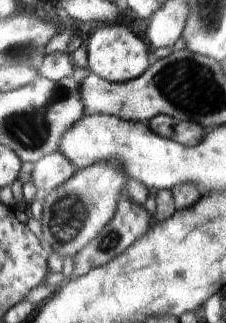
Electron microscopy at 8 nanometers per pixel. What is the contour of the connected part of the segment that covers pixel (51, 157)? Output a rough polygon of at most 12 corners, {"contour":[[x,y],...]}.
{"contour":[[51,152],[33,164],[31,184],[47,198],[77,168]]}

